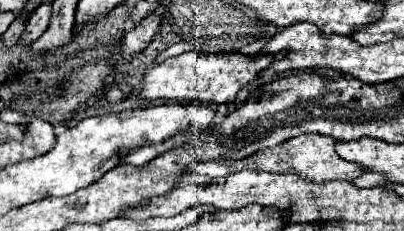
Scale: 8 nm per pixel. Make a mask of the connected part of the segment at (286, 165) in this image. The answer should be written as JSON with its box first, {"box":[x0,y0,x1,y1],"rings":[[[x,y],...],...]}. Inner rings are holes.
{"box":[245,134,363,182],"rings":[[[305,134],[297,136],[293,140],[287,140],[285,144],[279,144],[275,148],[265,148],[251,158],[245,158],[245,166],[249,170],[265,170],[265,172],[277,172],[277,174],[297,174],[301,178],[309,178],[315,182],[323,180],[353,180],[357,178],[363,168],[359,164],[341,160],[335,152],[335,142],[331,136],[321,136],[321,134]]]}

